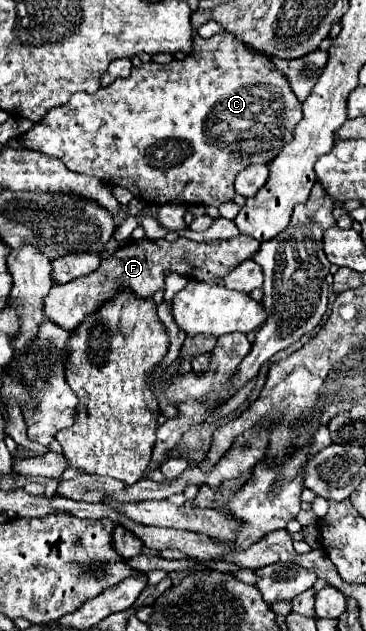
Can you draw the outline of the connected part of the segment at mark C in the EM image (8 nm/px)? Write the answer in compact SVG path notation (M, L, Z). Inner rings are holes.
M223 32L223 34L215 34L207 40L199 38L195 34L195 46L193 52L187 54L183 60L171 60L169 64L155 64L155 62L145 62L137 68L131 70L131 76L115 80L113 84L109 84L107 88L99 88L95 94L87 94L87 92L79 92L73 94L71 100L65 106L53 108L43 122L35 124L35 128L31 128L29 132L25 132L19 140L25 148L37 150L41 154L59 158L69 170L73 172L81 172L81 174L89 174L95 178L103 178L103 182L107 182L109 186L121 186L127 188L135 198L143 198L145 202L153 204L153 206L161 206L167 202L181 202L185 206L219 206L223 202L233 200L235 190L233 190L233 180L235 174L243 168L247 168L251 162L269 162L275 158L275 154L279 154L279 150L283 148L283 142L291 140L291 130L295 128L295 124L299 122L299 118L303 116L299 110L299 100L295 98L295 94L291 94L291 88L287 86L287 82L283 82L283 74L275 74L271 70L271 66L267 66L267 62L263 62L263 58L259 58L259 54L253 54L245 48L245 44L241 44L233 34Z

